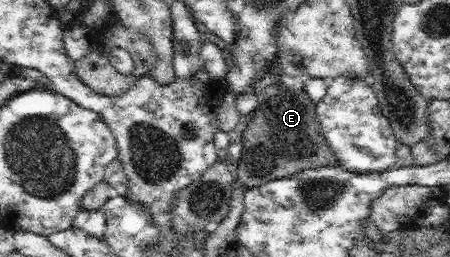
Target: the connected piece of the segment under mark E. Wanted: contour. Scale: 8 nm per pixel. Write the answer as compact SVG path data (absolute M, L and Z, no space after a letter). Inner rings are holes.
M274 81L260 88L257 98L258 106L243 133L244 149L237 162L237 184L252 188L309 168L339 164L316 118L316 104L307 97L304 89L297 93L295 89Z

